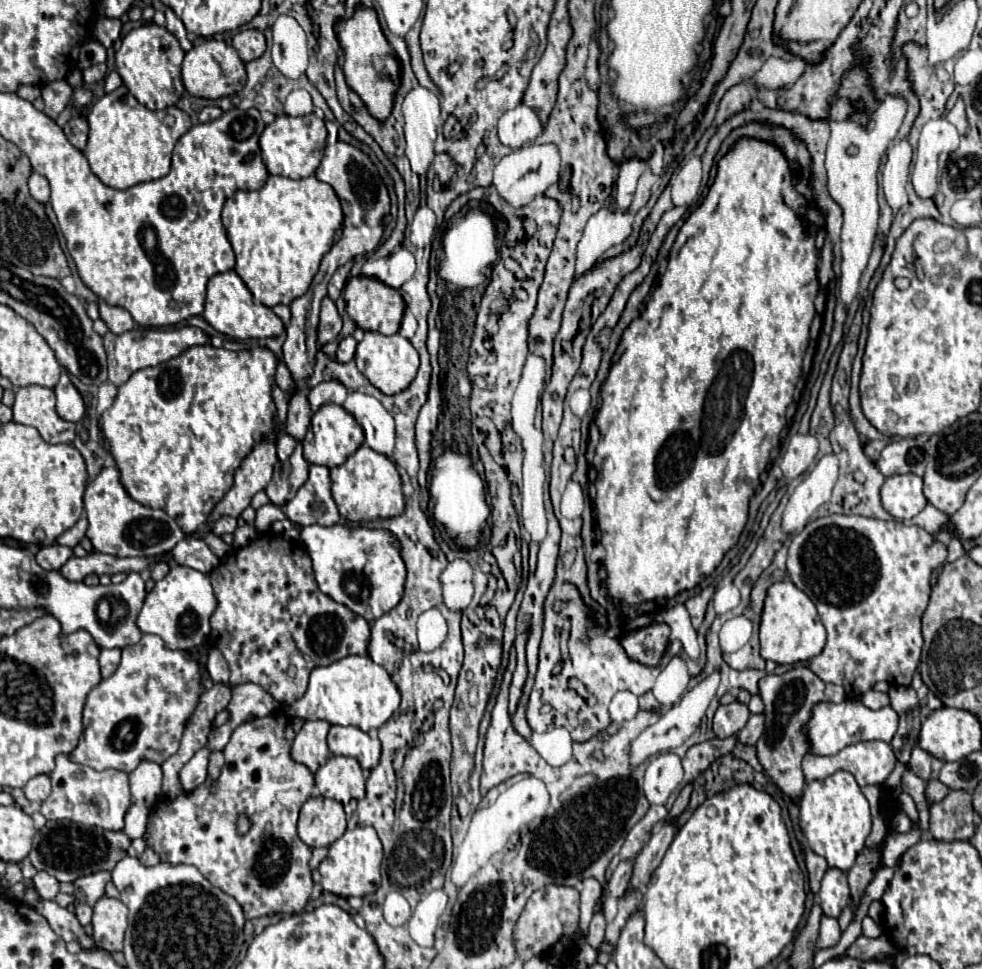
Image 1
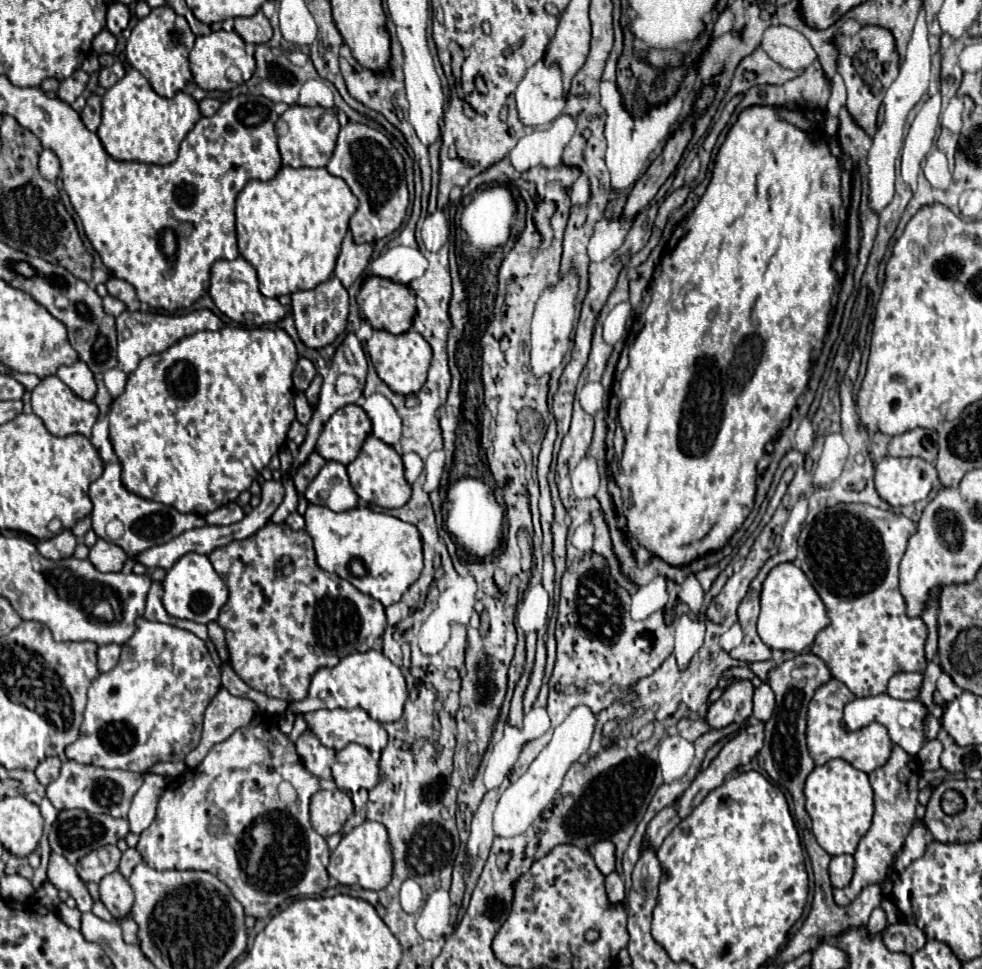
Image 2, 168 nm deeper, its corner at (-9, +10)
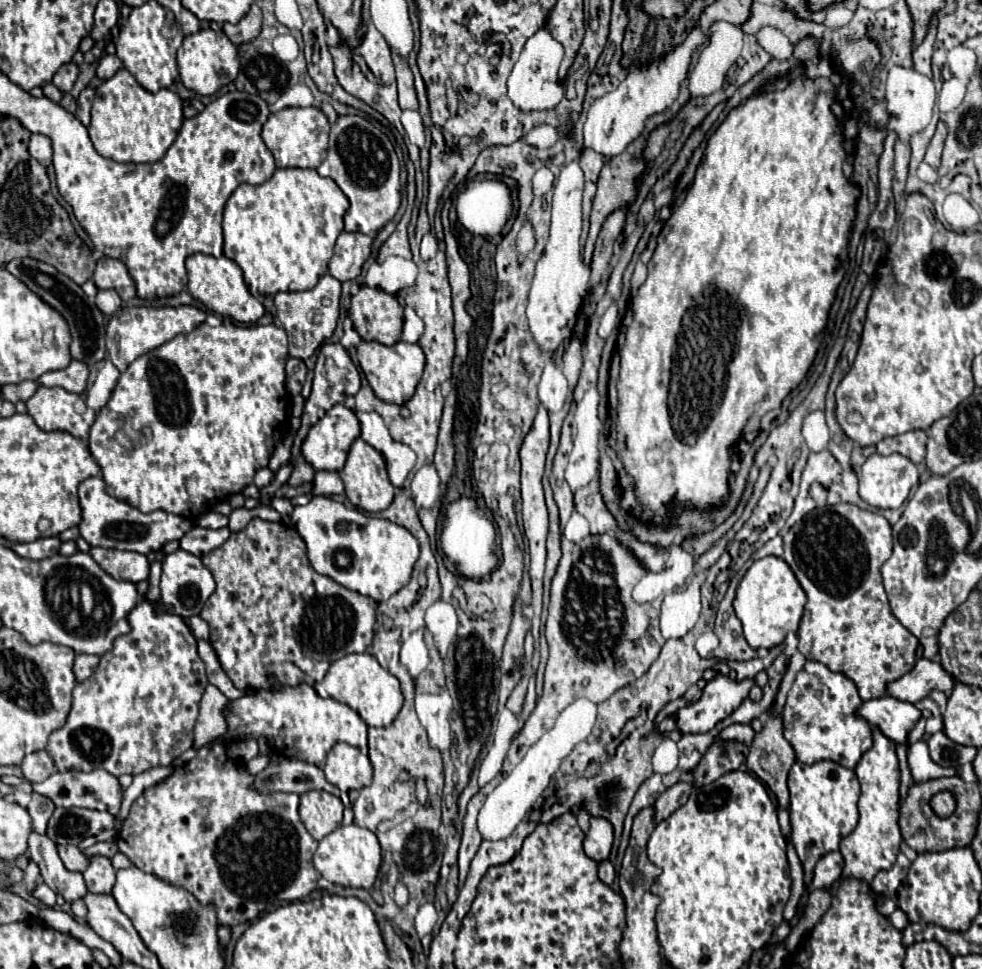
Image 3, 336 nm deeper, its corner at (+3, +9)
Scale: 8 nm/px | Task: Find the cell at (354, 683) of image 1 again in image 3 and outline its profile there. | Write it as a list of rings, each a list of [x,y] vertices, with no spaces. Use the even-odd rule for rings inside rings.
[[[352,653],[338,661],[334,661],[321,682],[314,684],[314,689],[322,698],[332,698],[340,703],[350,705],[366,725],[372,727],[386,727],[394,721],[402,707],[402,693],[400,683],[390,671],[386,671],[374,655],[370,653]]]

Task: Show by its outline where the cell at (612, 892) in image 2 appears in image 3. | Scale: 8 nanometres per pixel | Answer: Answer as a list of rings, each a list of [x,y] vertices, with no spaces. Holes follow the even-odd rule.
[[[602,861],[600,867],[598,867],[598,877],[602,883],[606,885],[612,885],[614,883],[614,867],[610,861]]]

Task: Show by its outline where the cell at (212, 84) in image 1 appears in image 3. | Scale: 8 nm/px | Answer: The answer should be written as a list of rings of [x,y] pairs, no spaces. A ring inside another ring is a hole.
[[[202,29],[200,33],[184,37],[182,47],[178,49],[178,71],[186,89],[196,91],[200,95],[214,95],[224,85],[232,83],[240,69],[238,49],[230,43],[222,29]]]

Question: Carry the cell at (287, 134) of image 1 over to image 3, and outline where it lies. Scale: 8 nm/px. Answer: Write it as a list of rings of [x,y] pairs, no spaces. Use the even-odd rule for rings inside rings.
[[[290,107],[290,109],[282,109],[278,113],[272,113],[268,117],[266,125],[262,127],[262,139],[264,139],[266,147],[272,151],[274,159],[276,159],[276,167],[312,167],[312,169],[316,169],[326,157],[328,131],[330,131],[328,119],[320,109]]]

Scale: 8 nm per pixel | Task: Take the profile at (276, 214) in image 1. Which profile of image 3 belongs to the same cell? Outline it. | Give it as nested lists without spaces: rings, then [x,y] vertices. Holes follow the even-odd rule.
[[[276,169],[270,181],[262,185],[242,183],[226,201],[222,220],[224,255],[240,265],[248,291],[258,299],[278,291],[312,289],[328,271],[336,237],[344,229],[342,217],[348,205],[348,197],[340,187],[332,179],[320,177],[316,169]]]

